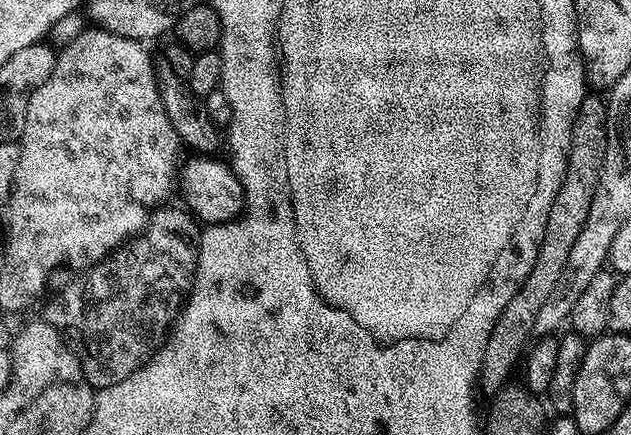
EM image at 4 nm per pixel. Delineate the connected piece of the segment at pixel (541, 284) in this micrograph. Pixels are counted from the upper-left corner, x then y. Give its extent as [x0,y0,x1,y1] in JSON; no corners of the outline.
[476,93,609,397]

